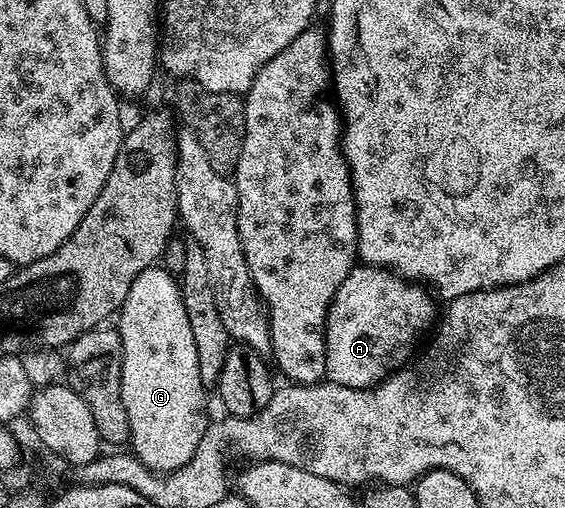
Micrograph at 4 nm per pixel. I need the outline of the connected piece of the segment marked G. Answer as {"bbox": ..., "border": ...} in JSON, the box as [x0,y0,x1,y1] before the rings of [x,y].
{"bbox":[117,265,209,471],"border":[[[154,265],[130,284],[128,296],[117,312],[117,330],[123,346],[121,401],[129,417],[129,447],[135,458],[151,471],[176,471],[193,457],[209,426],[207,399],[203,396],[205,388],[197,369],[197,345],[193,345],[193,329],[189,329],[189,317],[181,301],[176,276]]]}

